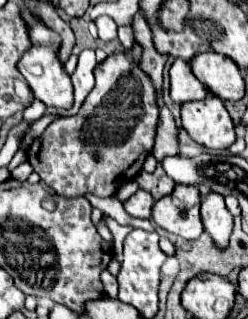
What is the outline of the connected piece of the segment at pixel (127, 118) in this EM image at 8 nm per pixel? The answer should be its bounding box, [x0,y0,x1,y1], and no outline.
[28,42,160,198]

